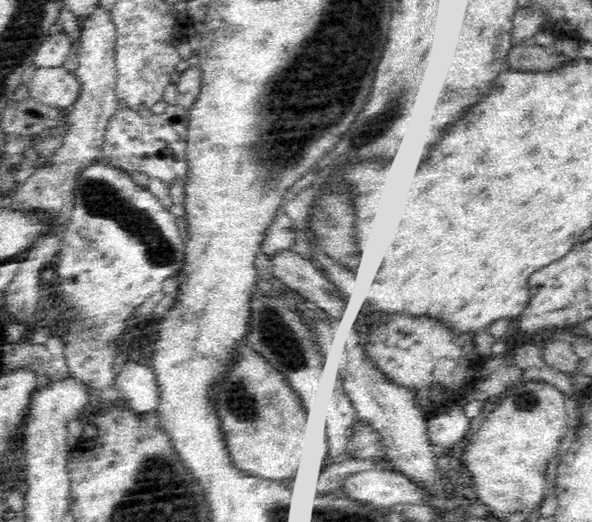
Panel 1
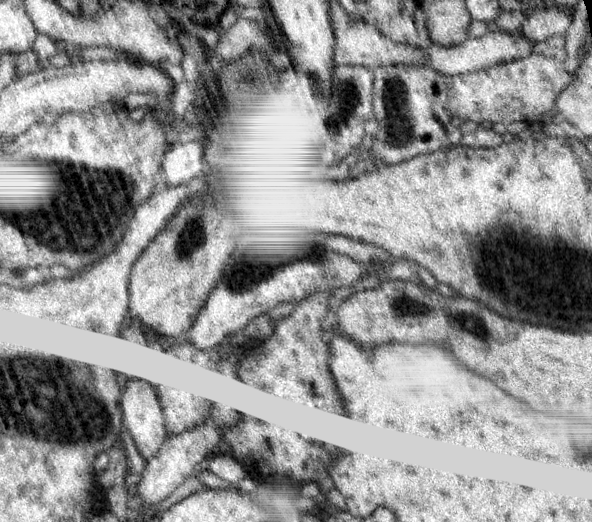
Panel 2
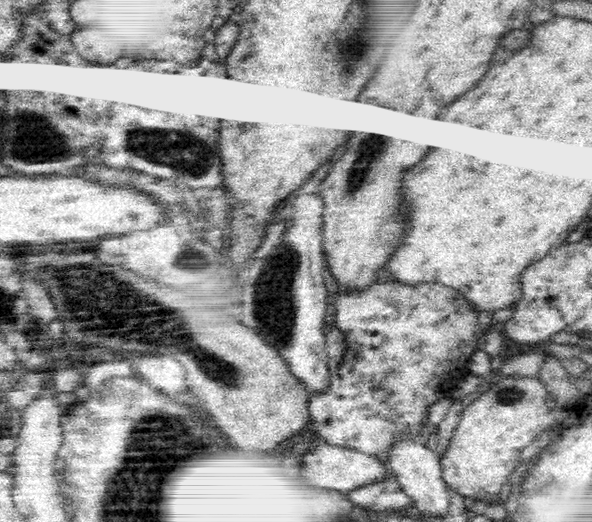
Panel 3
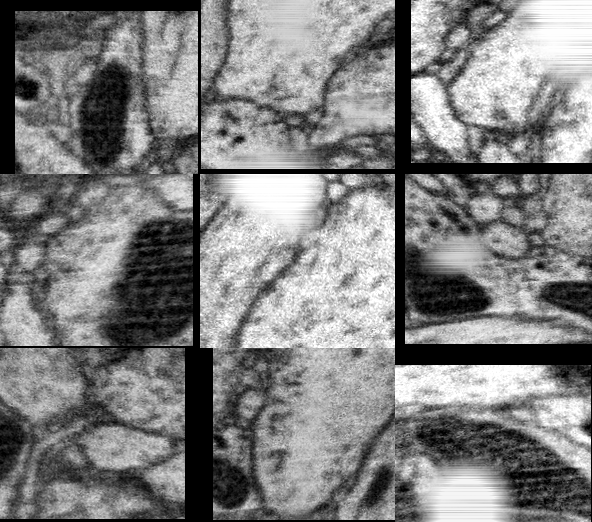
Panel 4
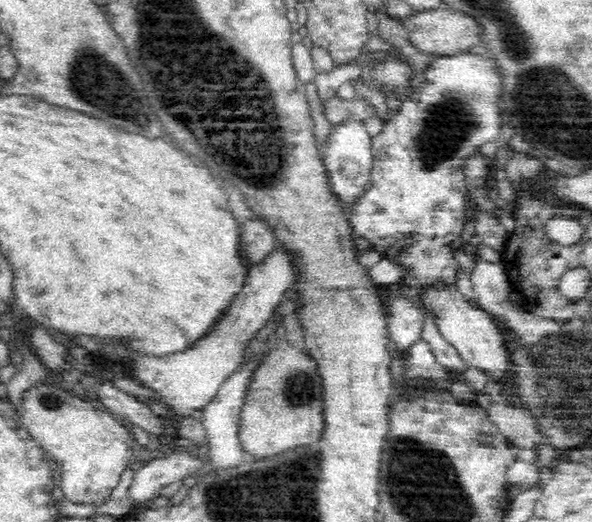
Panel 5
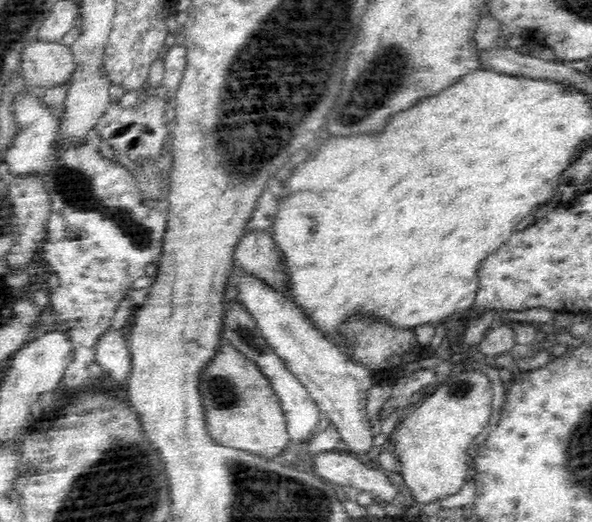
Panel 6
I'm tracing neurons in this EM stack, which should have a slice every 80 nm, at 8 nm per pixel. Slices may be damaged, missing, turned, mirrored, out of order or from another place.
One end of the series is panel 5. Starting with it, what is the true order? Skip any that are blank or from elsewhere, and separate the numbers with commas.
5, 6, 1, 2, 3, 4

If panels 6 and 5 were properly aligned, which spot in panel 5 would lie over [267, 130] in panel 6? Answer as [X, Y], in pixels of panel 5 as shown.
[227, 138]

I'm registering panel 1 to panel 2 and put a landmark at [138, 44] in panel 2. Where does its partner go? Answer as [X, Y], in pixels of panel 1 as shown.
[8, 412]

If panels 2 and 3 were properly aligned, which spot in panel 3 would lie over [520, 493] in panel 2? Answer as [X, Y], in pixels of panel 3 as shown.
[550, 105]

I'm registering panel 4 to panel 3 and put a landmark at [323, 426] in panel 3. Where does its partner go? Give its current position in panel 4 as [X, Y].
[119, 410]

